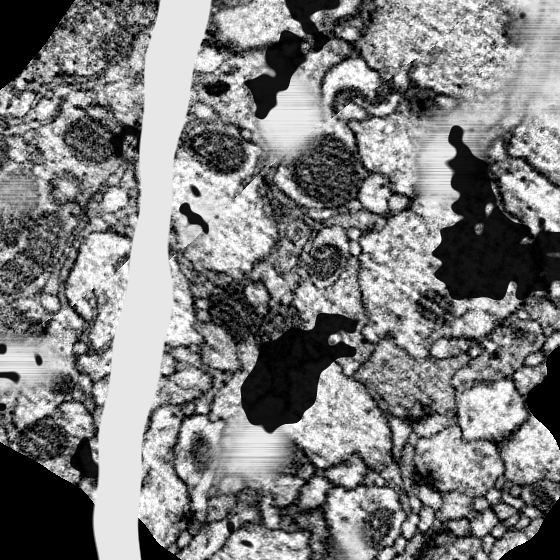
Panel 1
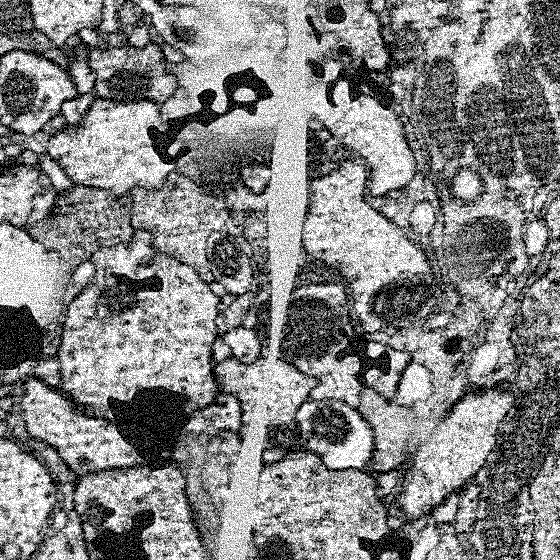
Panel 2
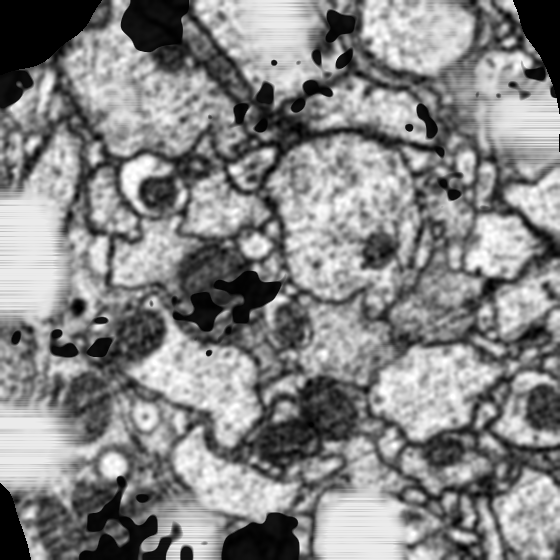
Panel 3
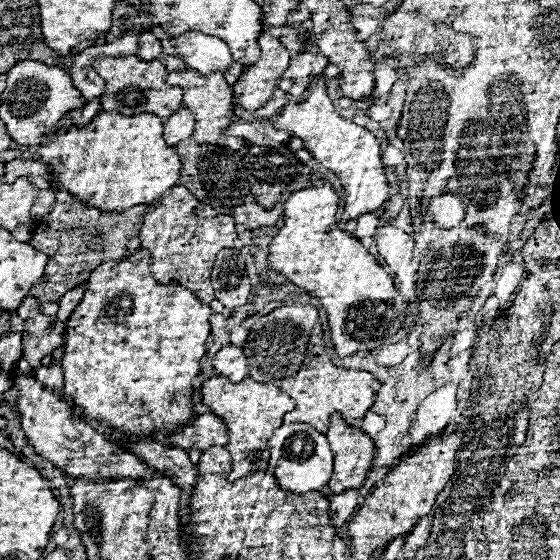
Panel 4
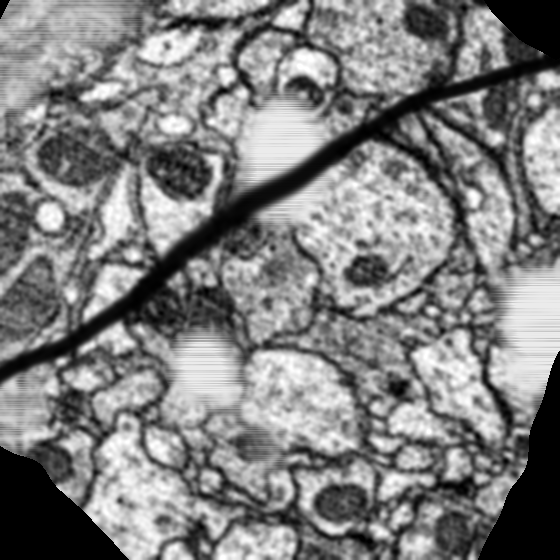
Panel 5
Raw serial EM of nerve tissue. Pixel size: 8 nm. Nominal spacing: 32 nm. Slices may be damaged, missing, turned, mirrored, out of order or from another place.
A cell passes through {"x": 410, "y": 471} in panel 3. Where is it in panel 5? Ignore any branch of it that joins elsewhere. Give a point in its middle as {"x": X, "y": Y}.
{"x": 245, "y": 456}

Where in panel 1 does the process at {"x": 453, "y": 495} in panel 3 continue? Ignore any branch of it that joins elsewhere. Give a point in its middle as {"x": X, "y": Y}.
{"x": 231, "y": 483}

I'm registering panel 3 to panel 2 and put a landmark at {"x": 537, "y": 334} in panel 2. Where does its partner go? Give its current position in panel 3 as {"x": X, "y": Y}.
{"x": 4, "y": 347}

